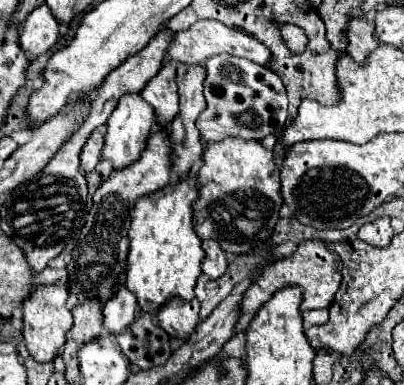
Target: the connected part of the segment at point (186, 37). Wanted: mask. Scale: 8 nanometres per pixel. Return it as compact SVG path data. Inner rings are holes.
M201 20L201 22L195 22L189 30L173 34L173 40L171 40L169 48L167 48L167 56L171 60L183 62L183 64L203 64L213 54L241 56L241 58L247 58L247 60L257 62L261 66L265 66L269 62L269 50L259 40L255 40L253 36L249 36L249 34L245 34L241 30L227 28L225 24L221 24L217 20Z

